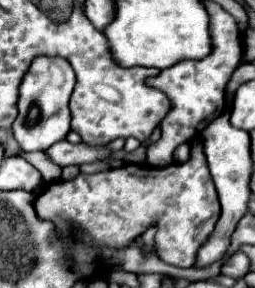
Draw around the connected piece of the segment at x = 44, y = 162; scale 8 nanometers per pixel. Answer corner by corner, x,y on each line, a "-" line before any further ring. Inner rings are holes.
21,152
19,154
38,169
46,183
52,183
61,178
62,168
53,163
44,152

